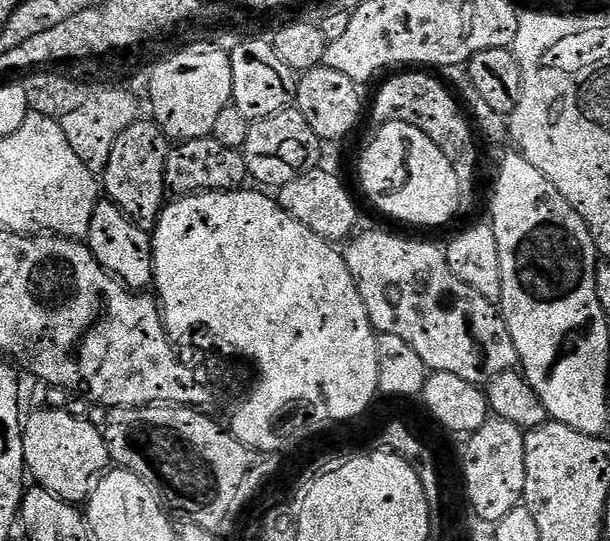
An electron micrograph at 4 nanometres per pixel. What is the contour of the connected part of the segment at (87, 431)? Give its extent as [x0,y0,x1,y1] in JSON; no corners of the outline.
[23,407,109,503]

